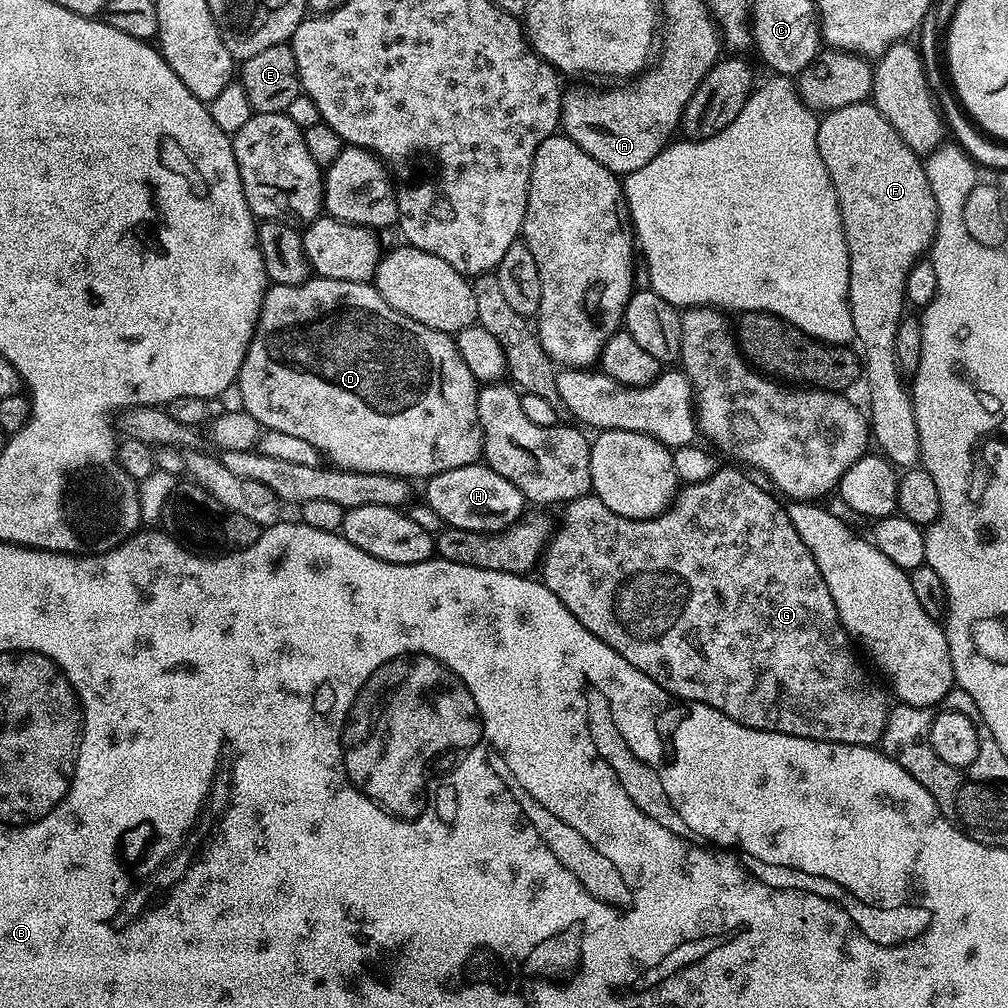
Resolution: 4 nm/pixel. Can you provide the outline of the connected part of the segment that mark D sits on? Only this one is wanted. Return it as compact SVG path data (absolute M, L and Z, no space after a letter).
M309 278L294 286L272 284L264 293L260 317L246 350L246 358L240 367L238 383L242 388L244 411L250 413L261 426L273 432L306 438L306 442L319 449L327 459L329 456L333 465L347 468L351 472L427 478L446 470L454 470L458 466L475 464L481 459L484 450L484 435L478 422L478 382L470 374L466 362L462 362L462 354L458 354L455 339L449 333L430 330L430 326L414 322L414 318L406 318L406 314L398 314L398 310L390 307L371 283Z

